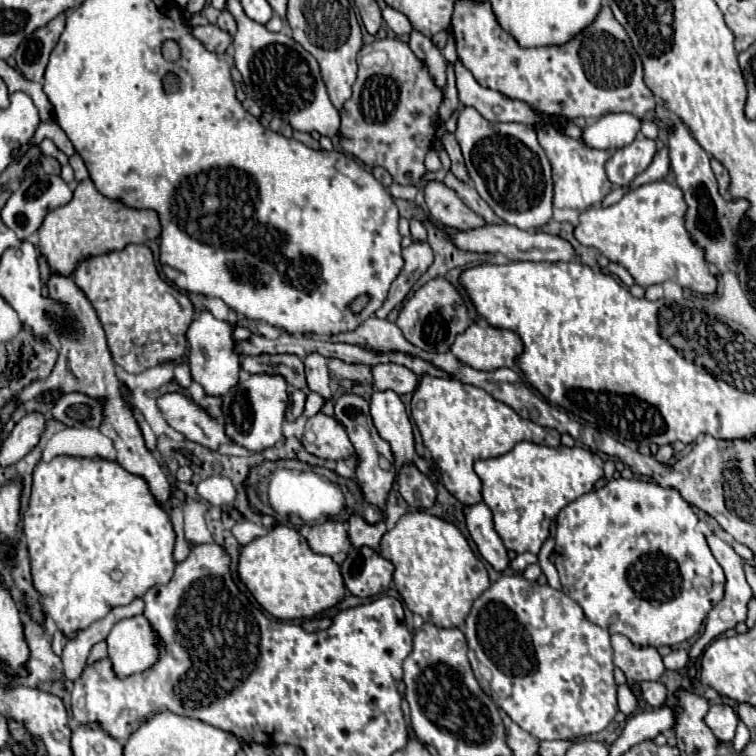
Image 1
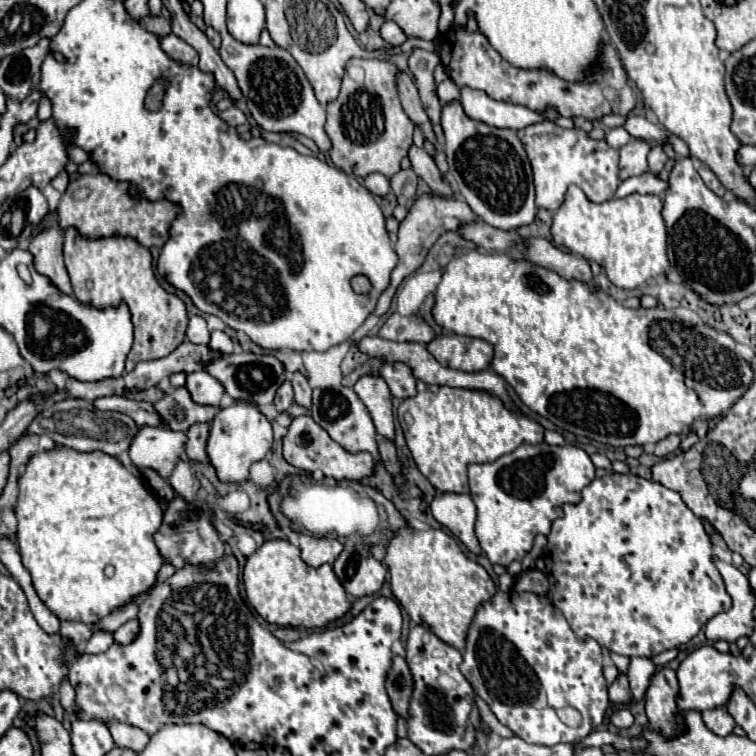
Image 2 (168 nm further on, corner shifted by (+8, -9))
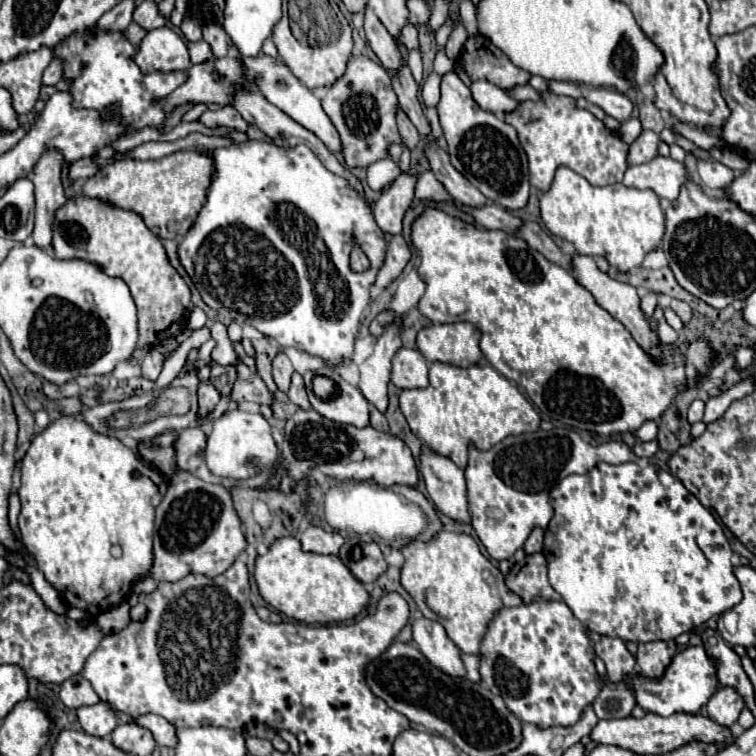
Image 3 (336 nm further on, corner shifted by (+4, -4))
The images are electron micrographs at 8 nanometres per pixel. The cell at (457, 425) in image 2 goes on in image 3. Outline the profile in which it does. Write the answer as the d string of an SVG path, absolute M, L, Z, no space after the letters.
M433 362L429 366L429 386L427 388L415 388L415 390L403 390L399 396L399 406L403 416L407 418L407 424L411 432L435 454L445 456L453 460L461 470L467 466L467 448L469 444L475 444L477 450L489 450L497 442L505 440L507 436L519 436L525 432L537 432L541 418L535 412L533 404L517 390L517 386L501 376L491 366L449 366L443 362Z

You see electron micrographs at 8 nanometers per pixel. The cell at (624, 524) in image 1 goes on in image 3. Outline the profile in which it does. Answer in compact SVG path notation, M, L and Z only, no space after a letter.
M625 462L619 466L611 464L597 464L593 470L587 474L571 474L561 480L561 484L551 492L549 504L555 510L553 520L549 522L545 530L545 546L543 554L549 564L549 582L555 588L555 592L561 594L563 602L571 608L575 618L579 618L591 632L611 636L611 638L621 638L623 642L669 642L675 640L683 632L695 632L701 628L709 618L723 614L725 610L733 608L735 604L741 602L741 588L737 578L733 576L733 564L731 564L731 546L723 534L723 528L717 524L713 514L701 506L701 502L667 470L661 470L653 464L641 466L639 462Z

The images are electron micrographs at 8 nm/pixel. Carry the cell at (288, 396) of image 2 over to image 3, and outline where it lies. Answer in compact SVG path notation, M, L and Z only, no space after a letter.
M277 354L277 358L273 360L273 378L275 378L275 384L281 392L287 392L289 390L289 382L291 382L291 376L293 376L293 366L287 358L287 354Z

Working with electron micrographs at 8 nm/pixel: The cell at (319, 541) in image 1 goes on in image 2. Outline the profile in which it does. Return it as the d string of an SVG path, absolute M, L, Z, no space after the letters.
M301 535L299 537L301 547L301 559L311 565L319 567L323 563L333 563L337 555L343 551L343 545L333 537L313 537L313 535Z

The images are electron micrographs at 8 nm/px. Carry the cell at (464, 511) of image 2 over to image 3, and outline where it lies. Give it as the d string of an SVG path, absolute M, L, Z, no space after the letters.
M423 448L421 472L435 508L455 522L471 522L463 470L457 468L449 458Z

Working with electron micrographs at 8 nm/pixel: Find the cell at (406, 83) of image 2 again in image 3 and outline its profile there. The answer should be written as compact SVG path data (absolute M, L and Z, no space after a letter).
M367 8L367 12L365 12L365 32L367 32L369 46L373 48L373 52L381 60L383 68L391 74L397 74L401 70L401 66L405 64L403 56L399 52L399 46L397 46L395 38L385 30L385 26L373 14L371 8Z

